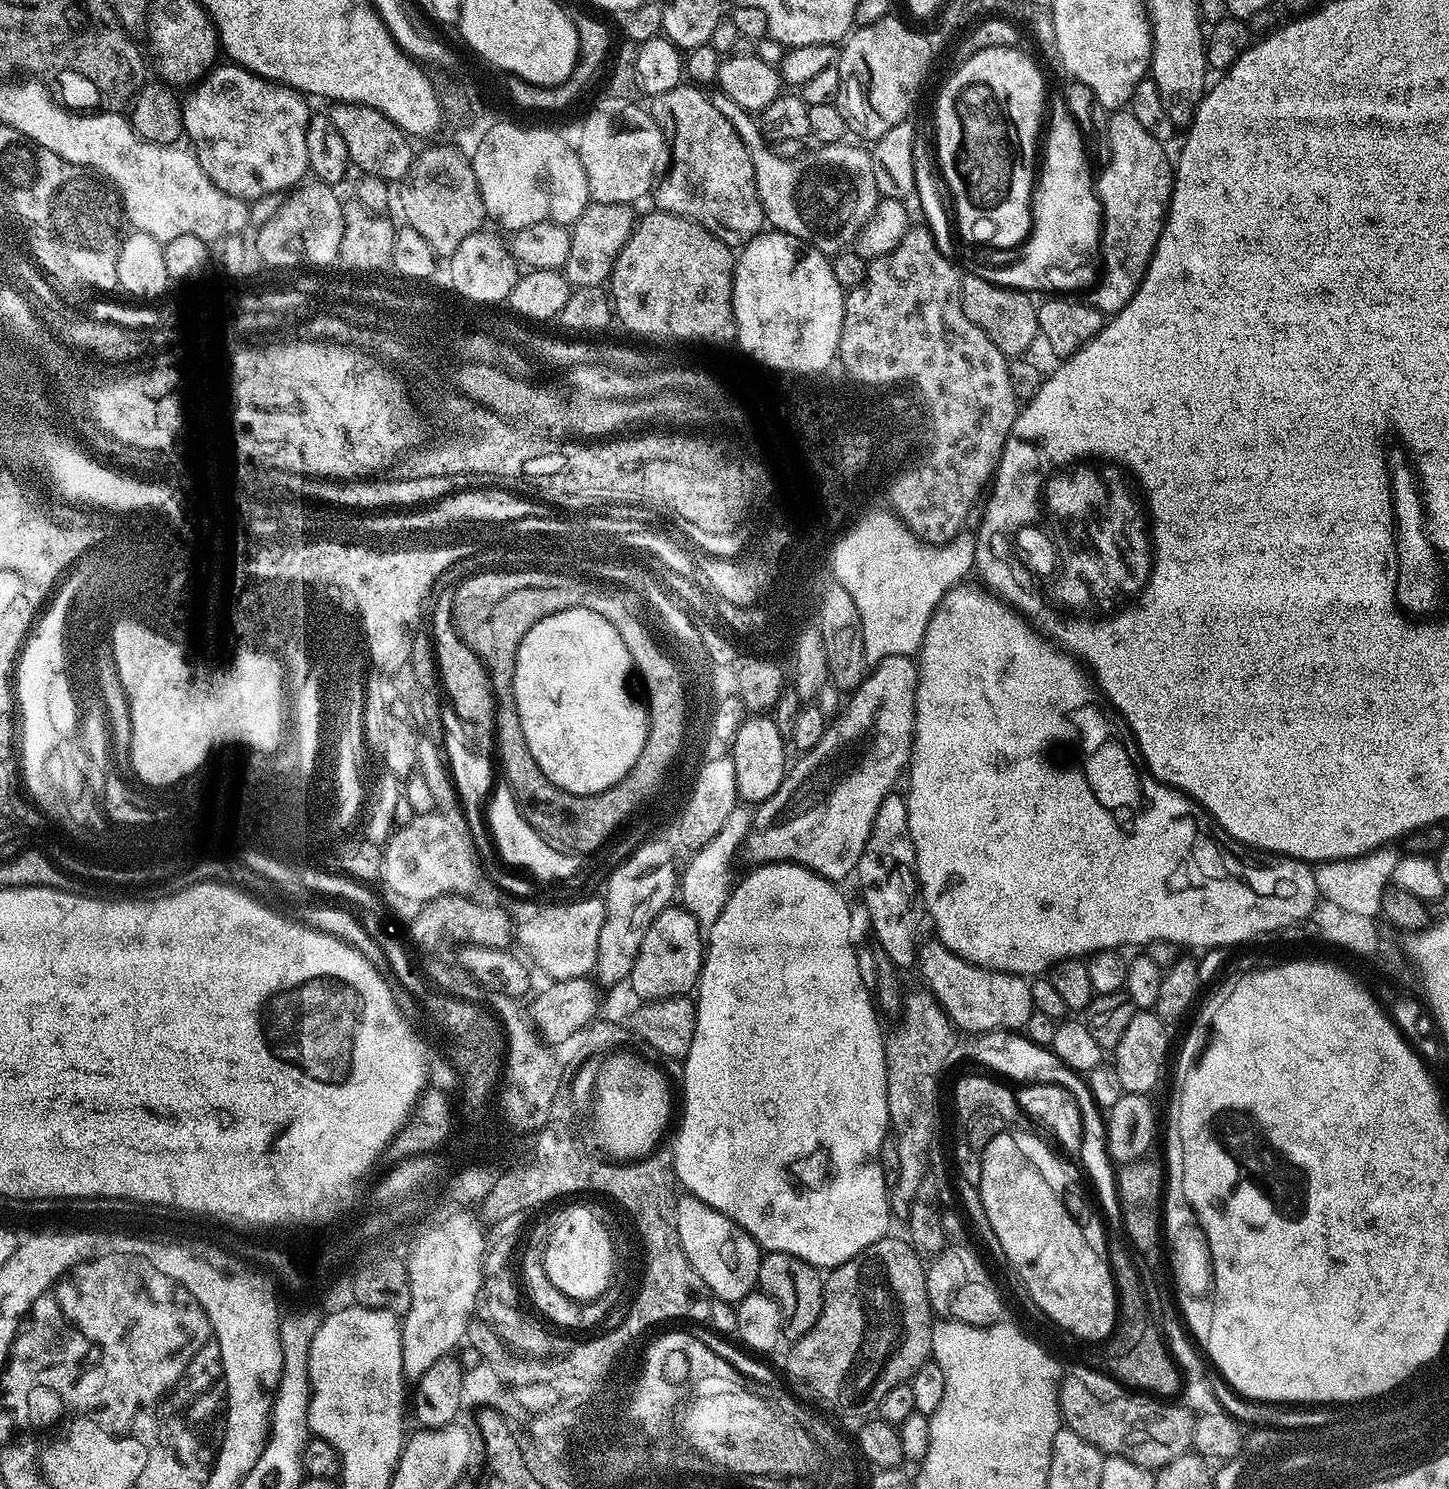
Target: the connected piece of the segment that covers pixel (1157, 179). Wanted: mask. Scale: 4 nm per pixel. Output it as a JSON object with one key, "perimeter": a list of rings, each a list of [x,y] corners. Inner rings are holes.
{"perimeter":[[[1116,110],[1106,120],[1106,153],[1108,165],[1098,176],[1098,195],[1102,213],[1102,279],[1095,285],[1096,293],[1090,297],[1091,303],[1099,312],[1115,314],[1125,308],[1134,298],[1142,278],[1152,261],[1158,240],[1164,233],[1164,221],[1168,219],[1168,203],[1172,201],[1172,181],[1174,164],[1168,161],[1169,149],[1159,144],[1130,110]]]}

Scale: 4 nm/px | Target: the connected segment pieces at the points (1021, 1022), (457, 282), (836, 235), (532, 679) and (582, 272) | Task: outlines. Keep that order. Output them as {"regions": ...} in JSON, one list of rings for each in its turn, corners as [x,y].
{"regions":[[[[929,939],[929,944],[921,943],[918,948],[918,969],[924,975],[927,991],[944,1008],[945,1014],[961,1033],[983,1034],[997,1030],[1020,1030],[1027,1025],[1034,1011],[1032,1006],[1032,985],[1025,977],[1015,976],[1009,972],[995,972],[989,968],[980,968],[976,964],[958,958],[939,940]]],[[[481,230],[470,234],[470,238],[466,238],[462,246],[458,246],[458,250],[454,250],[447,264],[448,272],[452,275],[450,288],[456,296],[481,306],[496,306],[499,300],[507,301],[511,291],[514,290],[518,279],[518,271],[516,272],[518,261],[506,240],[504,242],[499,236],[501,233],[488,231]]],[[[718,86],[711,89],[714,106],[734,126],[738,138],[754,162],[756,189],[767,223],[775,231],[813,244],[819,252],[837,254],[855,241],[866,226],[882,197],[874,182],[872,153],[867,147],[855,148],[849,142],[813,147],[813,152],[801,151],[799,156],[779,156],[760,133],[757,117],[747,108],[738,106]]],[[[566,609],[540,616],[516,648],[514,698],[526,746],[541,767],[546,780],[574,795],[596,795],[618,783],[638,762],[648,734],[645,705],[628,693],[632,659],[618,638],[618,630],[593,610]]],[[[589,203],[571,227],[570,254],[562,270],[568,282],[573,287],[600,286],[610,277],[613,264],[617,260],[621,248],[632,236],[636,225],[635,209],[628,204]]]]}

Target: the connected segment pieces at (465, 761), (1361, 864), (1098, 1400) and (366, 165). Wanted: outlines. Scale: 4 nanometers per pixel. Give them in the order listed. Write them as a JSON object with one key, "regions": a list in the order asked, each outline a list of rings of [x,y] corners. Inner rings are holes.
{"regions":[[[[451,706],[441,707],[441,726],[444,728],[444,740],[443,740],[443,751],[446,753],[446,764],[450,769],[451,778],[455,783],[455,795],[460,795],[458,804],[464,813],[465,822],[469,826],[469,832],[473,836],[474,846],[476,847],[476,854],[479,857],[479,863],[487,866],[488,863],[493,859],[497,859],[497,851],[493,845],[493,839],[489,835],[489,829],[486,823],[486,805],[489,802],[489,797],[493,793],[494,779],[492,780],[492,768],[494,772],[494,764],[487,760],[484,756],[479,756],[474,749],[468,745],[468,736],[466,731],[466,725],[460,720],[458,714]]],[[[1384,845],[1373,852],[1352,859],[1323,861],[1314,870],[1317,895],[1346,912],[1366,917],[1375,917],[1380,912],[1381,896],[1389,886],[1394,868],[1400,857],[1393,845]]],[[[1076,1368],[1060,1382],[1060,1415],[1078,1438],[1086,1438],[1105,1457],[1120,1456],[1145,1470],[1157,1470],[1193,1447],[1197,1417],[1183,1403],[1165,1402],[1129,1390],[1103,1371]]],[[[336,102],[329,108],[332,109],[327,109],[326,115],[330,122],[334,122],[334,126],[338,126],[338,134],[342,134],[342,139],[346,142],[349,161],[355,167],[357,164],[361,173],[369,172],[389,182],[403,181],[408,167],[412,164],[414,148],[408,145],[409,137],[397,124],[390,122],[386,114],[370,106]]]]}

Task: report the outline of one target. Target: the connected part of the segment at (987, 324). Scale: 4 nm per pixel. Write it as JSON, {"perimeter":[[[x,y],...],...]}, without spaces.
{"perimeter":[[[979,274],[961,275],[960,297],[962,298],[962,310],[994,346],[1000,344],[1004,348],[1002,354],[1009,358],[1016,358],[1021,355],[1021,348],[1031,340],[1032,333],[1041,334],[1038,327],[1038,304],[1029,293],[1022,292],[1018,288],[1007,288],[998,286],[994,282],[986,282]]]}

